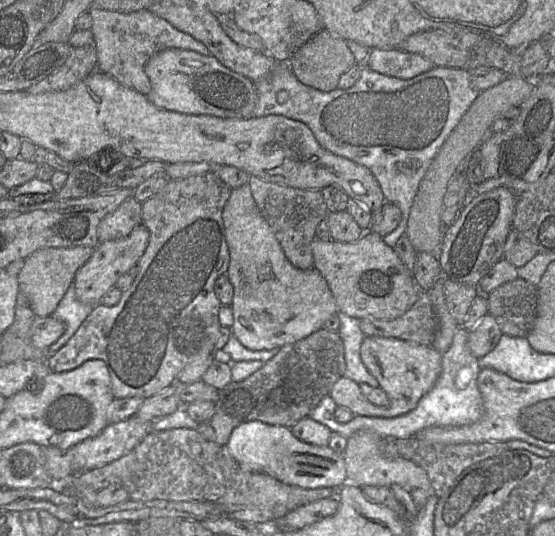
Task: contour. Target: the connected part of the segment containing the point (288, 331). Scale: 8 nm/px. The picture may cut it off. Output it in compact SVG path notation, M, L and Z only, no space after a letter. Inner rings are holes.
M248 182L231 190L223 208L222 221L230 257L226 274L234 291L230 304L233 313L231 330L244 347L253 351L281 348L321 329L330 316L337 314L336 301L320 272L314 267L302 270L289 262L271 227L260 213Z

